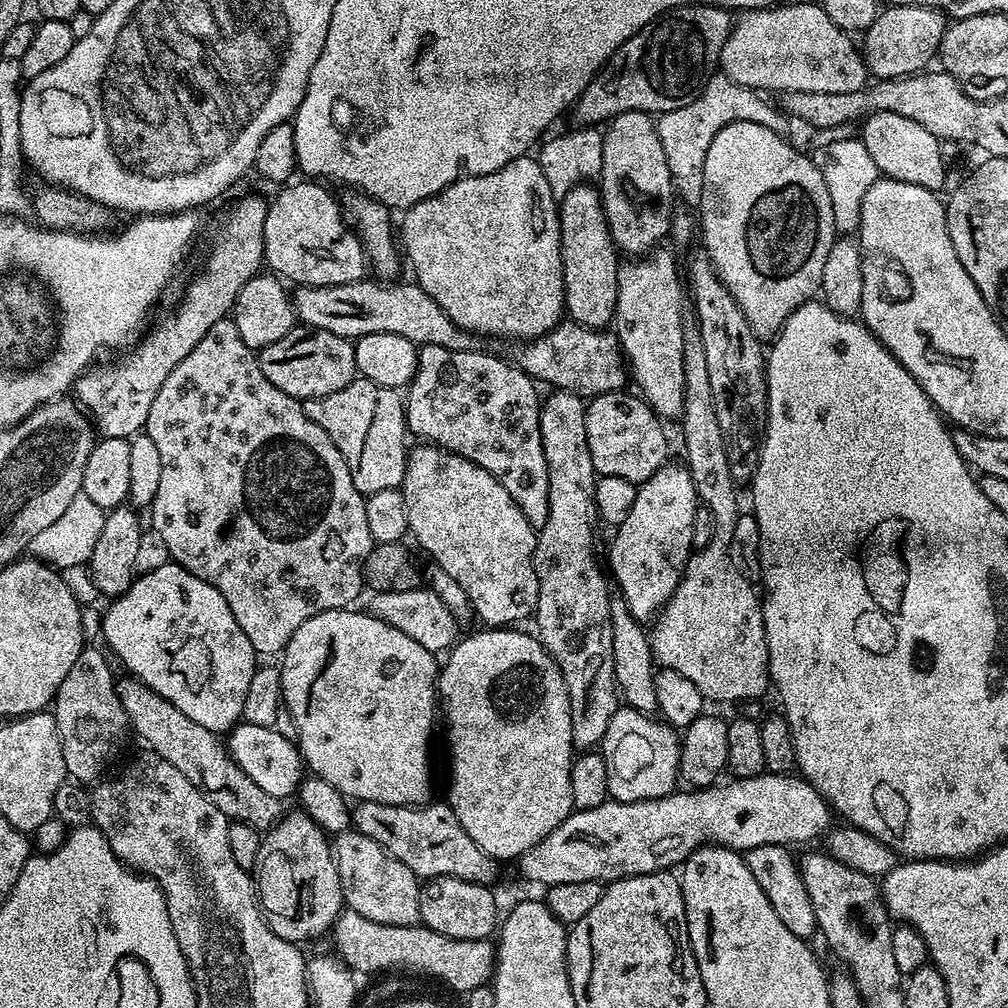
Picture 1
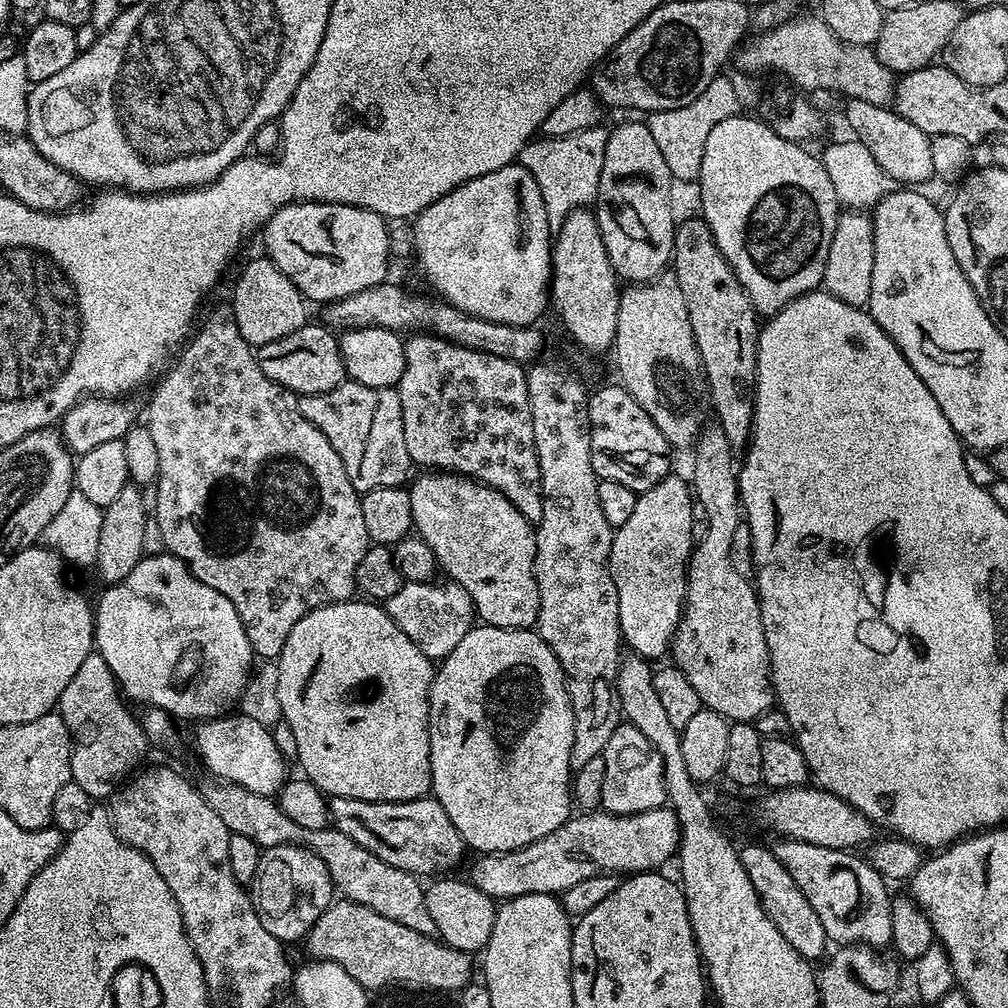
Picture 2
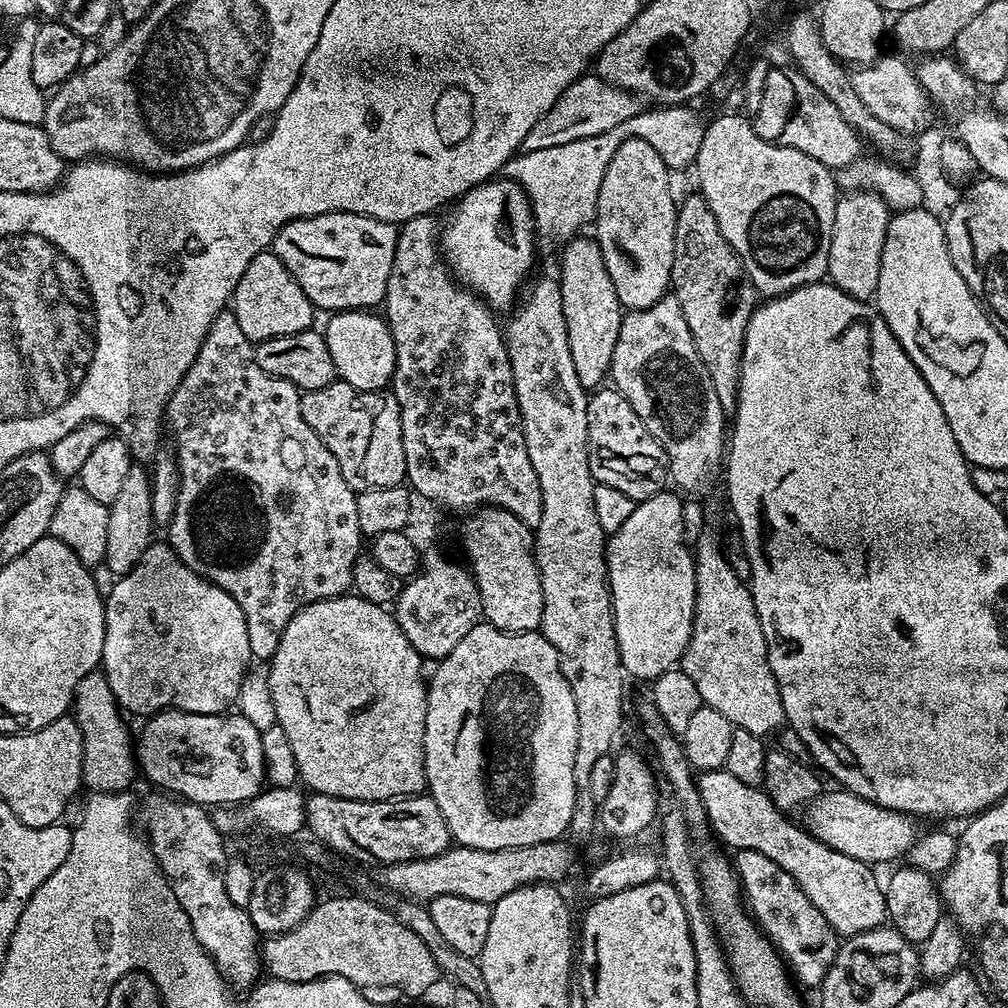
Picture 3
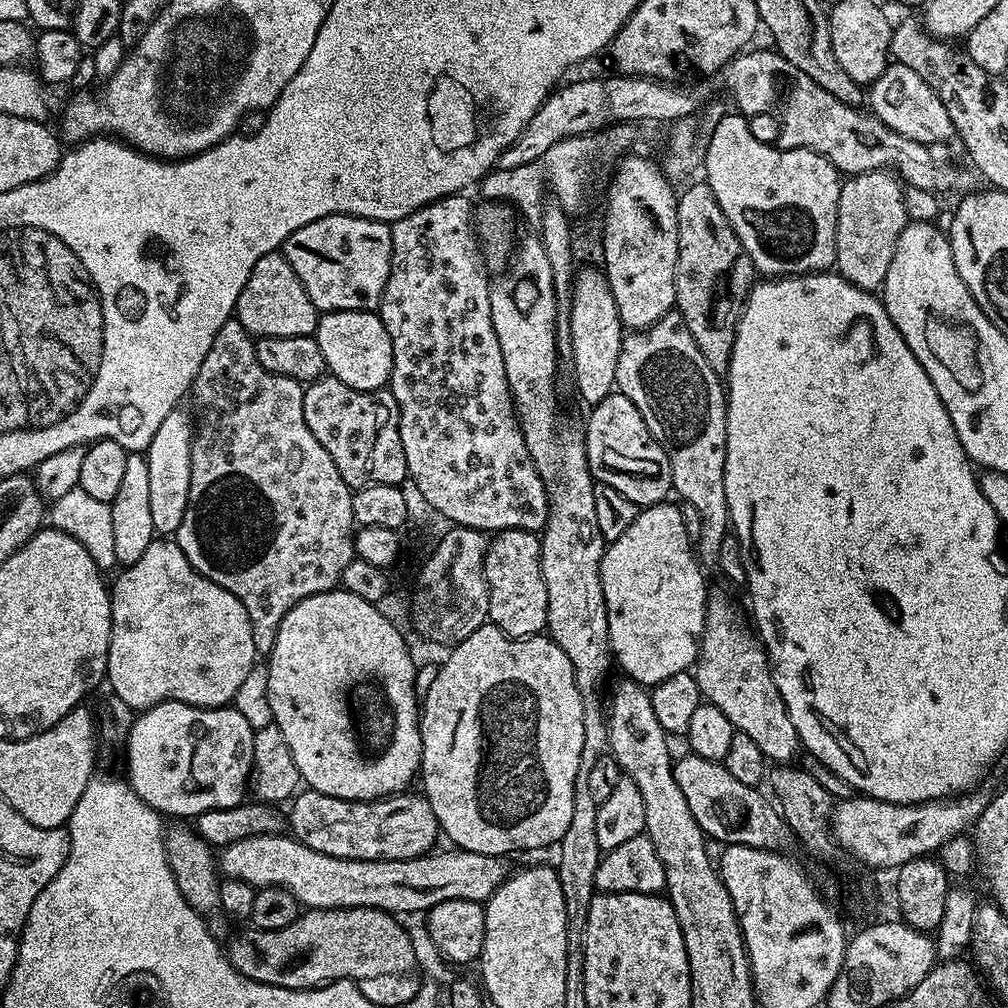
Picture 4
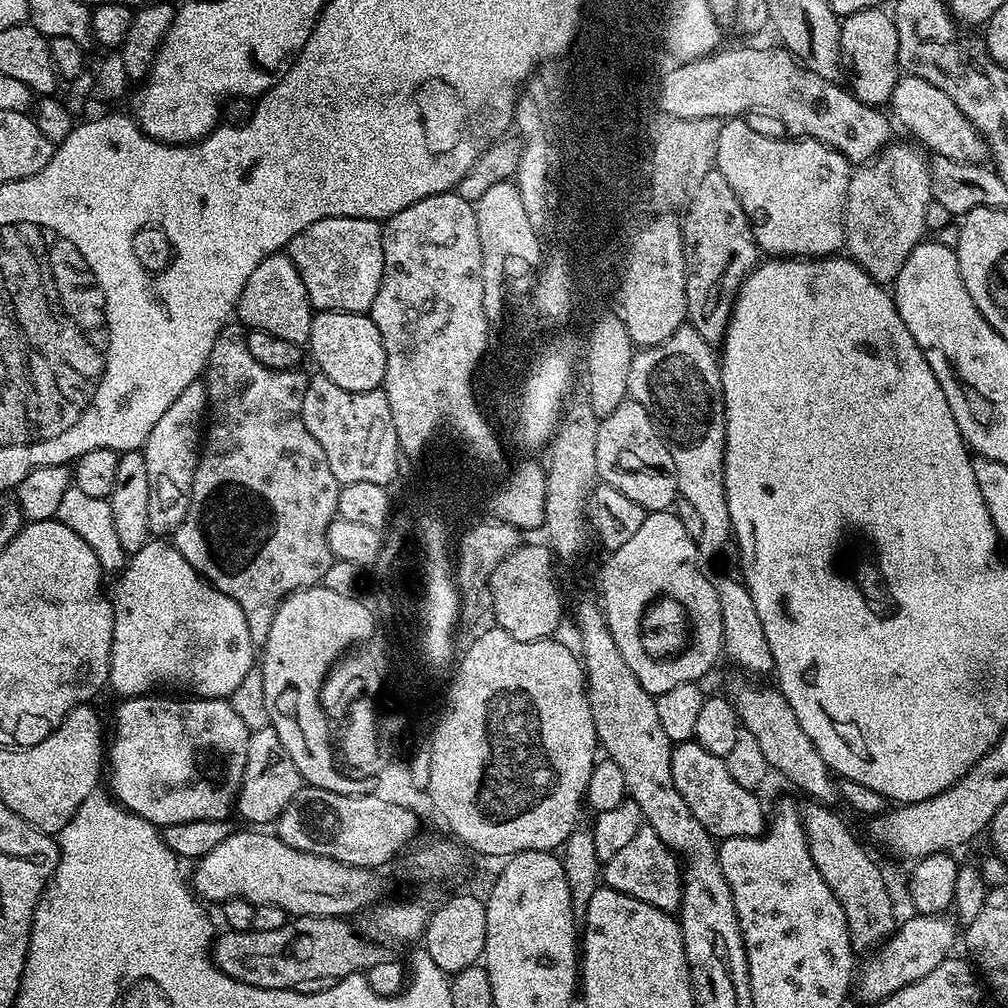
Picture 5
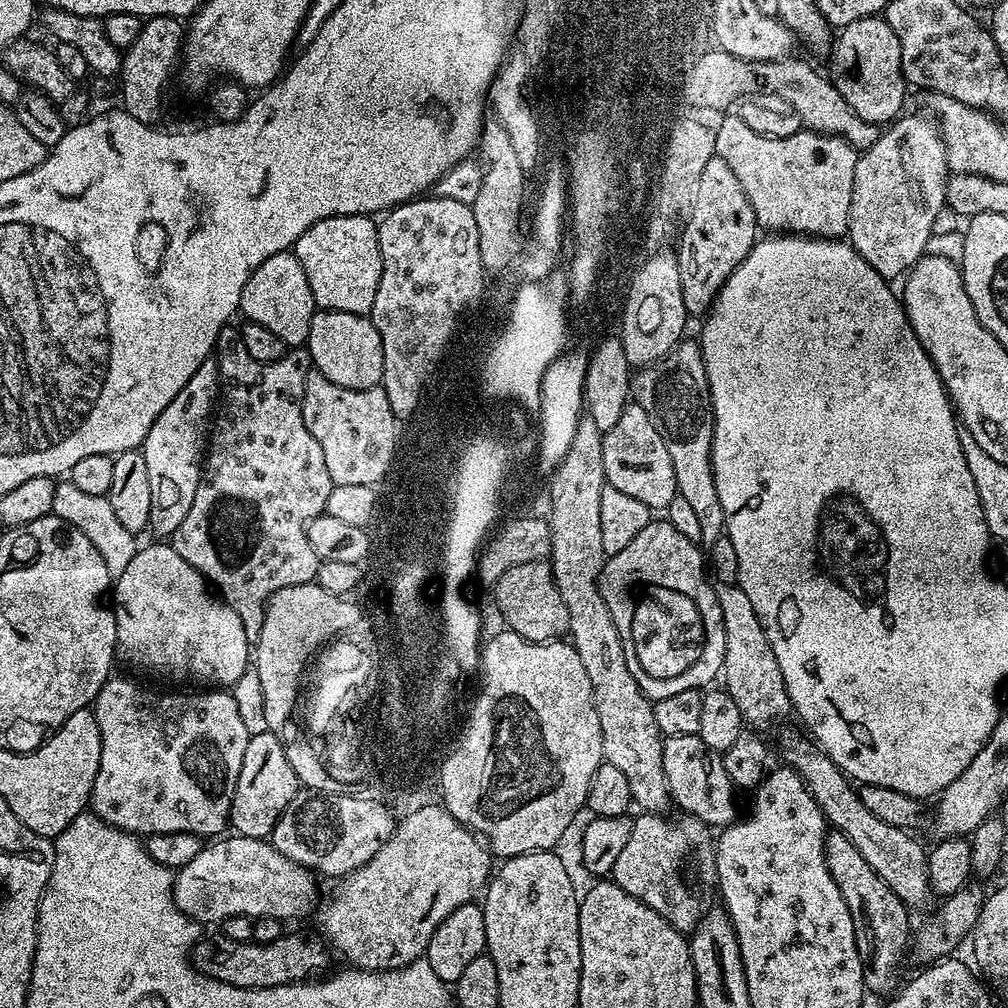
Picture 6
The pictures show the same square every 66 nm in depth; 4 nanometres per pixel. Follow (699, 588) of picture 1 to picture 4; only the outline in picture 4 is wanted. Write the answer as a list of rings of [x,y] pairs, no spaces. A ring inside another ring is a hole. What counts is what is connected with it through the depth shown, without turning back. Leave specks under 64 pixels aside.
[[[709,595],[708,622],[704,626],[704,638],[700,642],[694,675],[701,697],[707,703],[718,706],[718,710],[730,718],[737,732],[749,736],[758,750],[762,750],[765,761],[784,766],[795,761],[792,759],[796,751],[801,751],[802,745],[798,730],[794,730],[794,722],[790,722],[786,702],[782,702],[776,679],[772,677],[770,657],[750,628],[749,632],[730,597]]]

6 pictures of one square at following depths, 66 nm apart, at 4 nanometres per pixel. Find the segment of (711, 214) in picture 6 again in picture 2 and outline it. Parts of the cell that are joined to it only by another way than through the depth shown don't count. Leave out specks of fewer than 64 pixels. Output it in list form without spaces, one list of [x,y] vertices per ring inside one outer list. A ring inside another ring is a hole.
[[[702,218],[681,219],[677,223],[676,247],[670,264],[686,302],[686,314],[690,314],[690,330],[696,339],[700,364],[704,368],[706,396],[711,411],[712,408],[716,411],[715,423],[724,431],[733,449],[743,449],[752,438],[756,405],[757,310],[742,282],[738,282],[732,267],[718,250],[714,234]]]

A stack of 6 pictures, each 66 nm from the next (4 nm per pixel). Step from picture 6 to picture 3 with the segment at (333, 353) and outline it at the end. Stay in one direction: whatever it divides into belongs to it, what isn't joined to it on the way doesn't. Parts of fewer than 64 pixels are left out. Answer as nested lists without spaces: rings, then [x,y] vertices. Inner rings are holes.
[[[349,310],[329,315],[328,325],[322,328],[326,347],[330,350],[330,358],[334,358],[334,366],[339,379],[345,380],[358,390],[378,392],[387,389],[392,382],[396,369],[396,351],[394,338],[388,328],[387,319],[372,310]]]

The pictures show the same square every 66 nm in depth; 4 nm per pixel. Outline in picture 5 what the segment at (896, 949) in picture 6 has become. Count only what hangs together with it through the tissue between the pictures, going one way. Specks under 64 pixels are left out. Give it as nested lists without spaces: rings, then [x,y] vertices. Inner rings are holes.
[[[808,802],[808,805],[803,805],[802,819],[804,821],[804,833],[806,834],[806,838],[808,839],[808,849],[810,850],[810,856],[814,858],[814,866],[818,866],[818,874],[822,874],[822,878],[826,882],[826,886],[830,886],[830,890],[834,894],[834,898],[838,898],[838,902],[842,906],[842,914],[846,914],[846,926],[848,927],[850,942],[852,943],[853,949],[855,949],[857,953],[864,954],[869,950],[875,949],[877,946],[883,944],[884,941],[887,940],[888,937],[896,931],[898,927],[898,919],[896,920],[895,914],[892,913],[892,896],[890,893],[888,893],[888,884],[886,881],[884,881],[883,870],[880,869],[878,865],[876,865],[875,858],[872,857],[871,854],[868,853],[862,845],[860,845],[859,838],[856,837],[850,829],[848,829],[847,822],[844,821],[838,813],[832,811],[836,810],[833,810],[827,804],[821,804],[819,802]]]

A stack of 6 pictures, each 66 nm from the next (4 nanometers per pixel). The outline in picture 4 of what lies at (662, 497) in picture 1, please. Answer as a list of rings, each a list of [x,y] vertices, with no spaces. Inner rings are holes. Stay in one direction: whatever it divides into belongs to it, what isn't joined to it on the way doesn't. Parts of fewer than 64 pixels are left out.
[[[672,502],[640,508],[626,534],[605,547],[600,576],[608,611],[608,647],[627,679],[655,686],[666,678],[674,678],[674,674],[689,671],[695,665],[700,654],[700,642],[704,638],[704,626],[708,622],[710,589],[704,575],[706,572],[694,551],[693,541],[686,534],[680,508]]]

